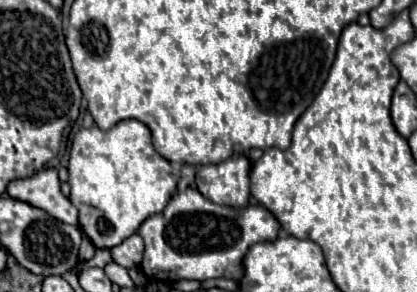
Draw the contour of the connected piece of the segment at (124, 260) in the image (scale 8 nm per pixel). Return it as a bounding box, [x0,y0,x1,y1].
[112,234,144,268]

